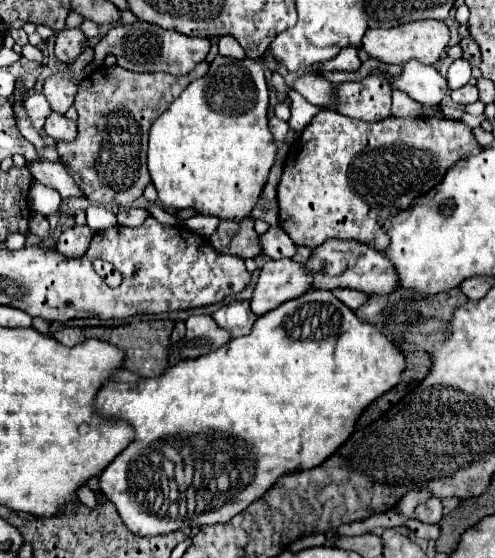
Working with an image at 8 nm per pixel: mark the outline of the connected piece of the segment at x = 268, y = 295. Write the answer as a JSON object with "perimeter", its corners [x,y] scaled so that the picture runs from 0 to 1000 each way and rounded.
{"perimeter":[[[588,462],[539,466],[511,520],[507,559],[531,566],[564,545],[616,527],[624,516],[628,498],[616,491],[612,473],[600,473]]]}

